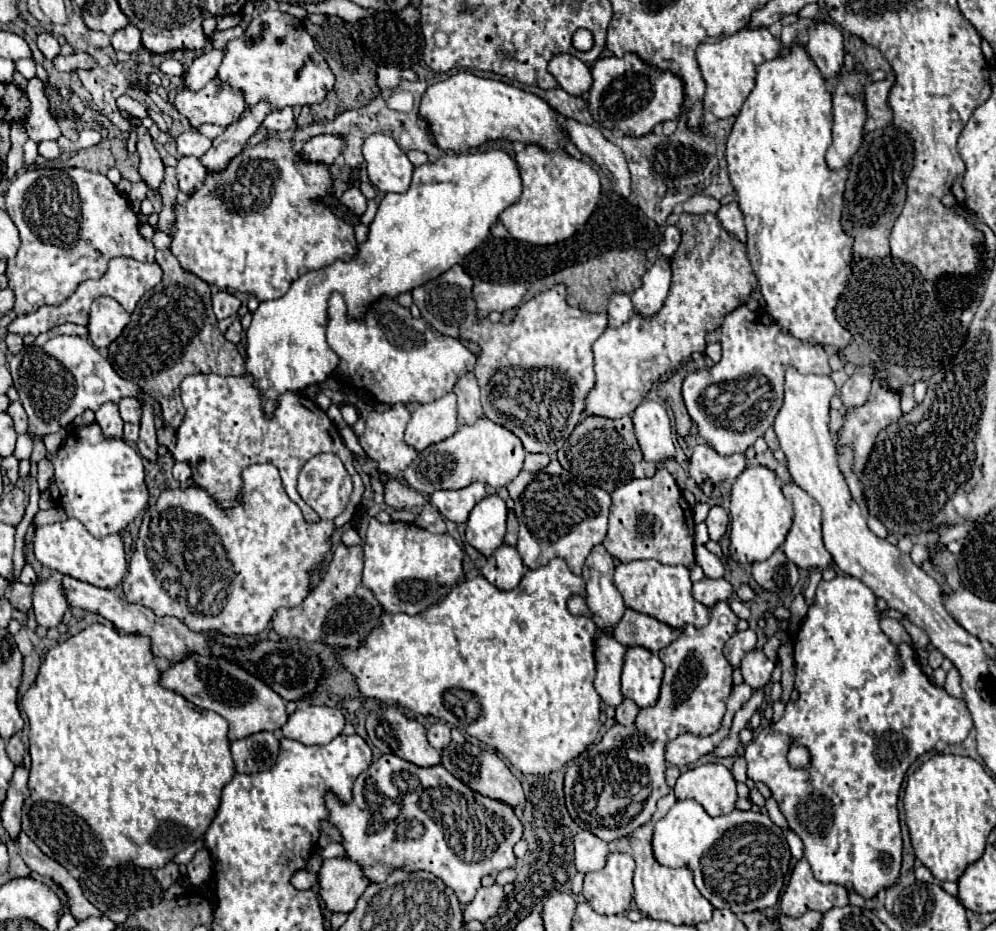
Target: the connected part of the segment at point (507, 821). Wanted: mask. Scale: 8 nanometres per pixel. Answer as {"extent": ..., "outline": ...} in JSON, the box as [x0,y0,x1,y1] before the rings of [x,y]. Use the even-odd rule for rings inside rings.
{"extent":[325,754,523,904],"outline":[[[383,754],[355,780],[353,800],[349,804],[339,804],[333,794],[327,794],[325,800],[329,806],[329,820],[343,834],[347,858],[357,862],[371,882],[383,882],[397,868],[407,872],[427,870],[441,878],[457,894],[461,904],[469,904],[481,888],[483,876],[495,878],[501,870],[515,868],[513,846],[523,838],[523,824],[515,808],[501,800],[487,800],[487,796],[471,792],[467,784],[451,776],[441,764],[421,768],[395,754]]]}

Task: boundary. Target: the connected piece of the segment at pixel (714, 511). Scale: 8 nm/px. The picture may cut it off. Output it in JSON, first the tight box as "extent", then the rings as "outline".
{"extent":[705,506,729,542],"outline":[[[713,506],[709,510],[709,516],[705,520],[707,528],[709,528],[709,538],[719,542],[721,536],[727,532],[727,524],[729,524],[729,514],[721,508],[721,506]]]}

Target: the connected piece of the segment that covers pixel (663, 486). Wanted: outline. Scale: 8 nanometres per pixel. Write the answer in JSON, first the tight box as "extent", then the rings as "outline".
{"extent":[603,468,695,564],"outline":[[[659,468],[651,478],[631,480],[619,486],[611,498],[609,530],[603,542],[611,556],[619,558],[621,562],[653,558],[661,564],[695,564],[693,508],[687,500],[683,500],[681,488],[665,468]]]}

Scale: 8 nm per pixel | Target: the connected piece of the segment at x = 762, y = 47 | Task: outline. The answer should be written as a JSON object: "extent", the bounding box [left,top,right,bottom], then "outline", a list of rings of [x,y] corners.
{"extent":[697,28,781,118],"outline":[[[743,28],[715,44],[699,44],[697,62],[705,80],[705,98],[703,108],[711,110],[715,118],[731,118],[735,116],[751,90],[755,88],[755,68],[767,60],[775,60],[781,56],[781,40],[773,36],[767,28]]]}

